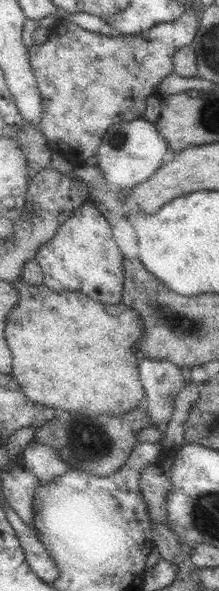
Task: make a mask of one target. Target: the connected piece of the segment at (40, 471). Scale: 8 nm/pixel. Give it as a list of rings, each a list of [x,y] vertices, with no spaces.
[[[30,442],[21,453],[24,468],[34,474],[40,483],[60,476],[68,469],[67,464],[51,446]]]

